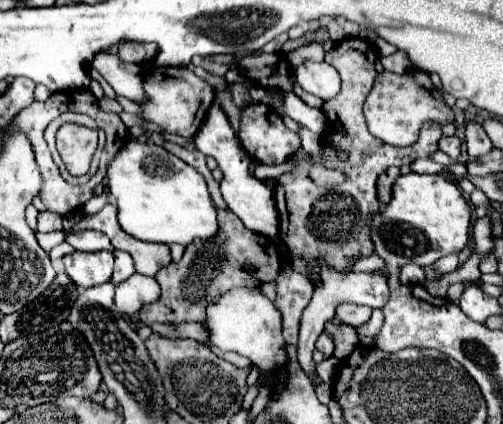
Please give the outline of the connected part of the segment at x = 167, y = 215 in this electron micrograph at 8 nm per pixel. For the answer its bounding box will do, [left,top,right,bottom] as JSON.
[107,140,217,246]

